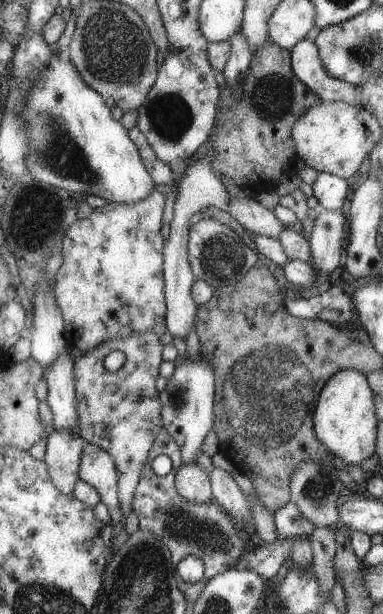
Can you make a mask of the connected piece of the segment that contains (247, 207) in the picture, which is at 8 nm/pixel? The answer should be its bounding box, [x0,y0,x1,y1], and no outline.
[229,198,286,238]

